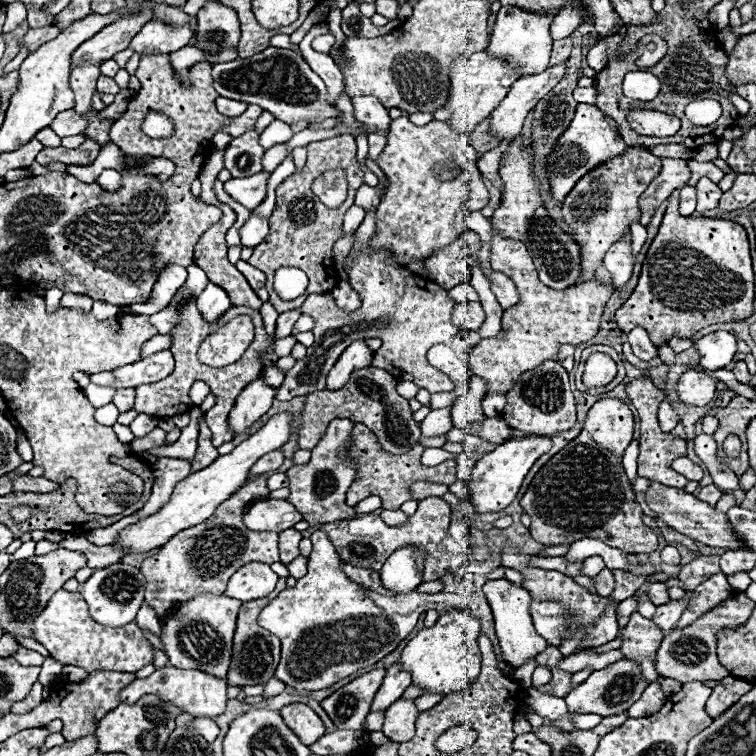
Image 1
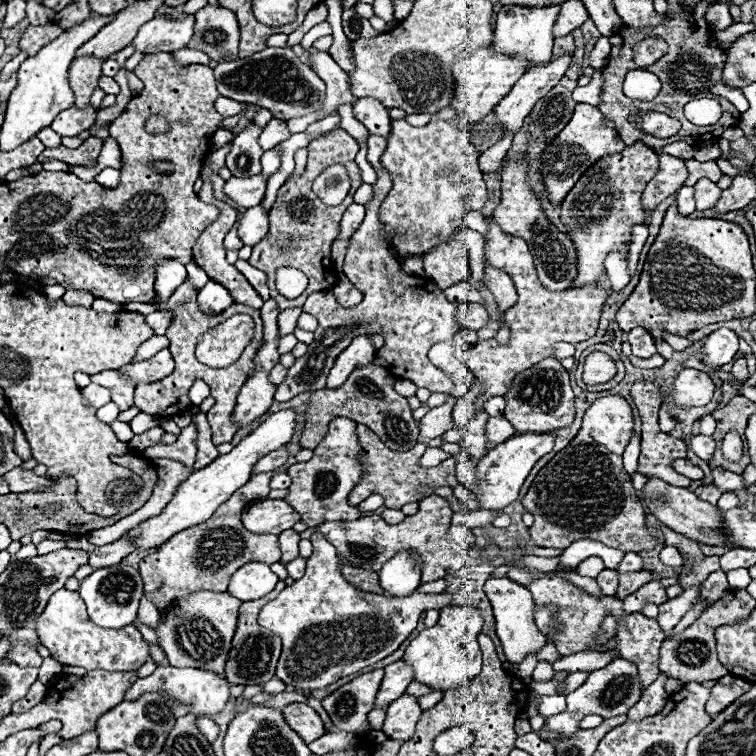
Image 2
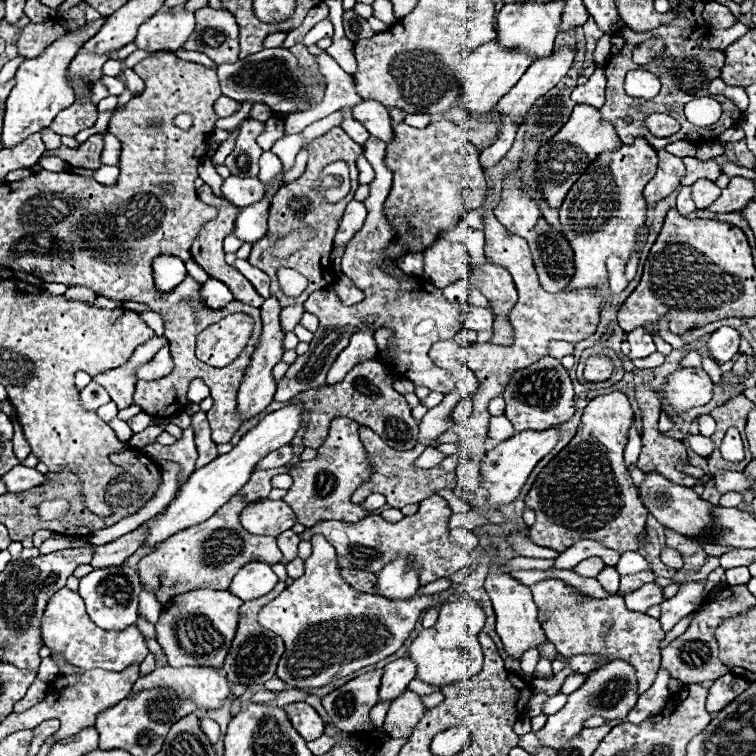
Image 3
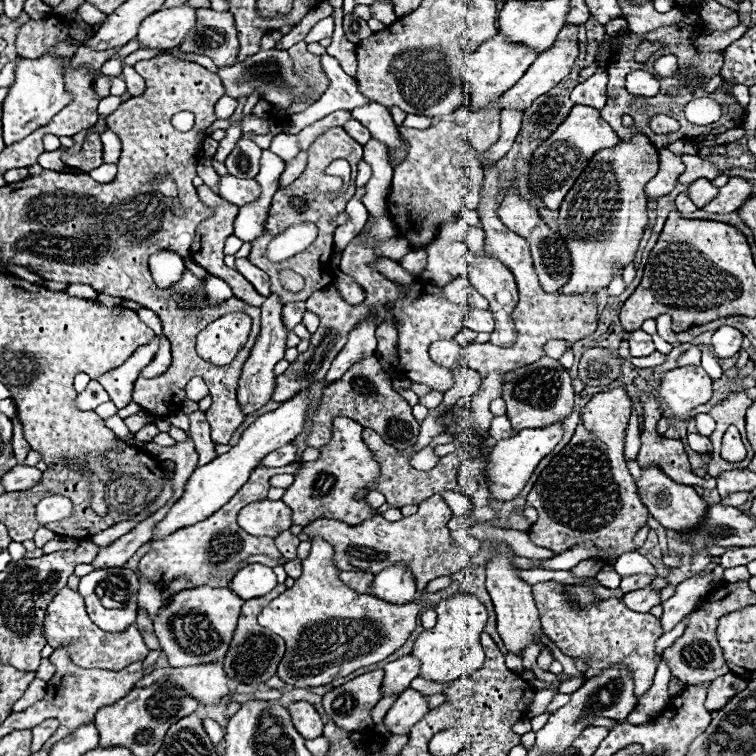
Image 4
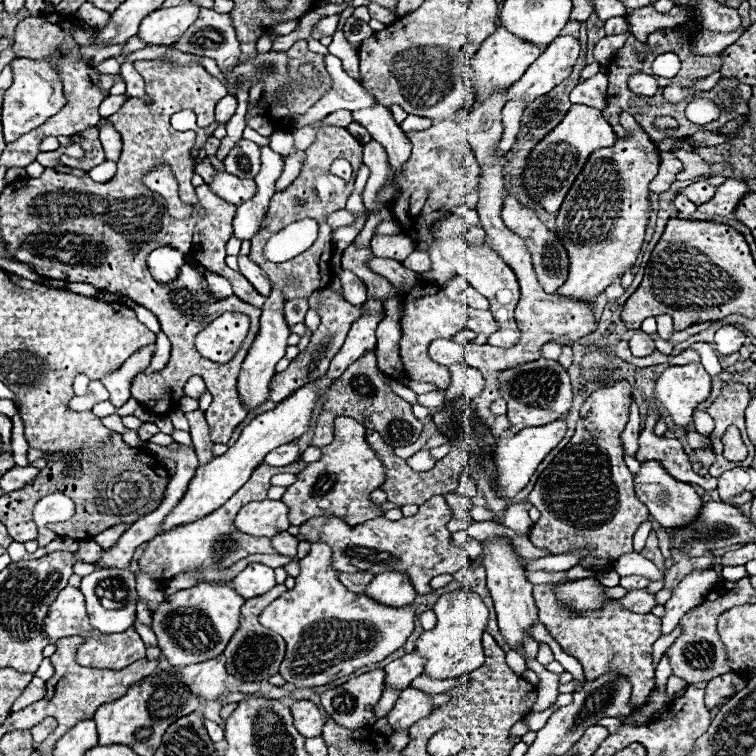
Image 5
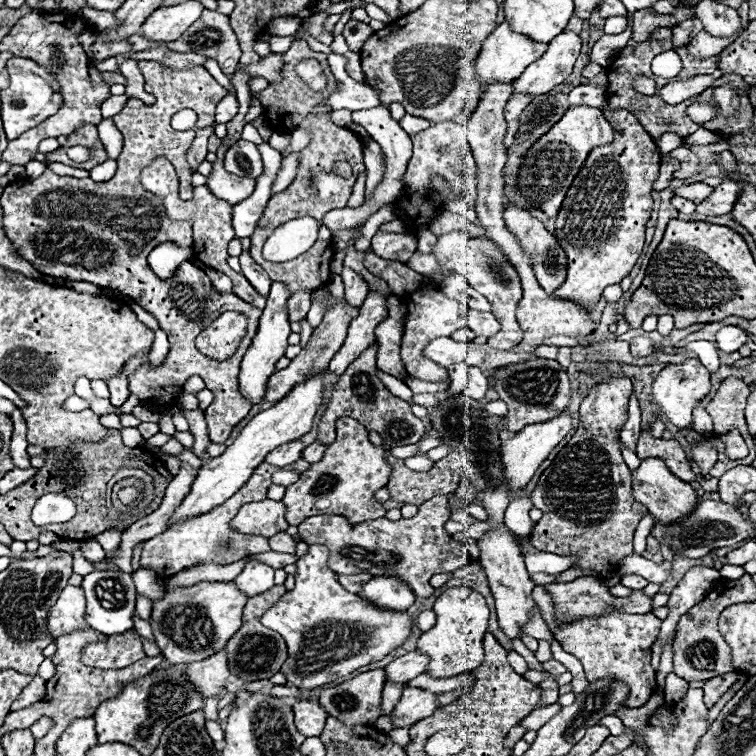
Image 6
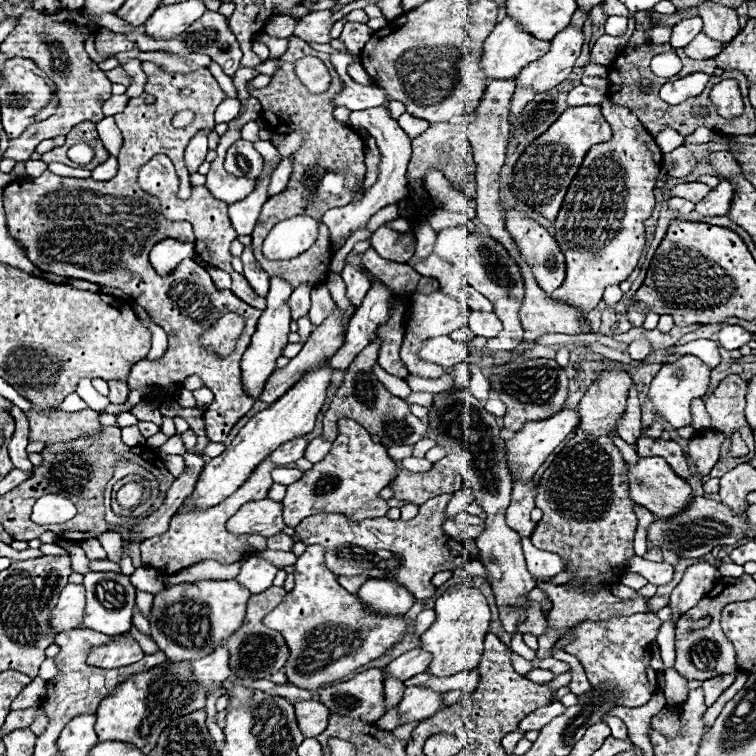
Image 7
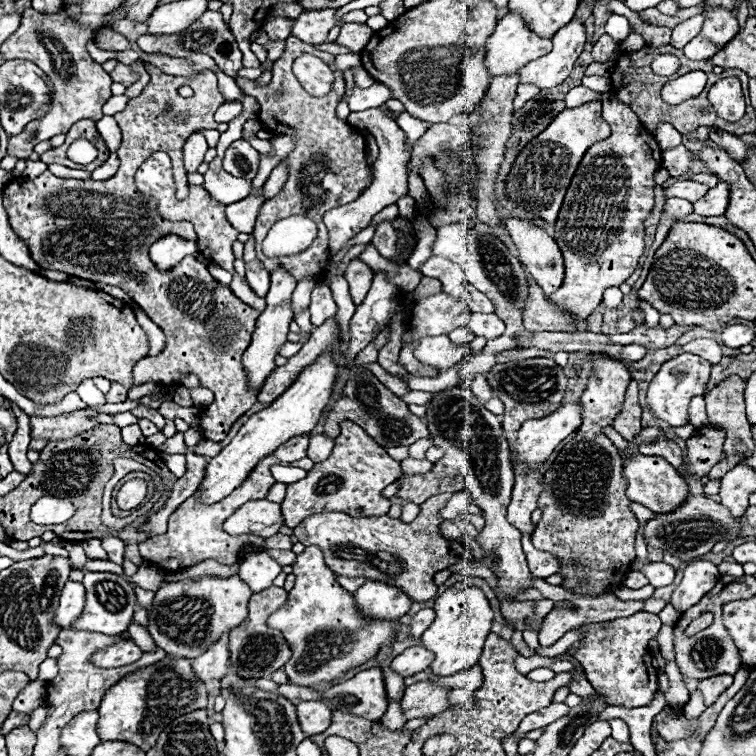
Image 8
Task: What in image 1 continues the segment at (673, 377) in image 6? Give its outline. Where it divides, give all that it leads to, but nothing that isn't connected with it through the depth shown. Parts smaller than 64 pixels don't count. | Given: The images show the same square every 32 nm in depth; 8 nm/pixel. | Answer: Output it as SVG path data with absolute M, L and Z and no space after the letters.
M688 370L682 374L682 378L676 384L678 398L692 406L706 406L716 392L716 378L708 376L706 372Z

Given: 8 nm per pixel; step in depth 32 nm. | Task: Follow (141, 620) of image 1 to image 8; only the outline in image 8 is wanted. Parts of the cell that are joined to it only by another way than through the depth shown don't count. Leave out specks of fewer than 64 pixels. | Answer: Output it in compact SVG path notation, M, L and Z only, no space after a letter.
M144 564L144 566L140 566L138 572L132 576L132 582L134 582L136 586L144 588L144 590L156 592L156 590L164 584L164 572L162 572L160 568L156 568L156 566Z

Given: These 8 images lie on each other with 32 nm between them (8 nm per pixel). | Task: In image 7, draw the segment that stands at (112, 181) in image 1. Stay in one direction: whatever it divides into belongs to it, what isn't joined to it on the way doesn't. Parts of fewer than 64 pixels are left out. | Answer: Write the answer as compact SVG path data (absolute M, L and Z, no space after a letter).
M108 158L104 164L100 164L100 166L96 166L96 168L92 170L92 178L98 180L98 182L108 180L108 178L112 178L112 176L116 174L116 170L118 170L116 158Z

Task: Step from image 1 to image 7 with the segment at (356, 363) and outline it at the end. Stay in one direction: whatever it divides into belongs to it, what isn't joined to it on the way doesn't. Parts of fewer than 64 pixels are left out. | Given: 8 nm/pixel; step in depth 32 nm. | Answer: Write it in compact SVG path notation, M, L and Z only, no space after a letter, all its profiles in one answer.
M376 282L368 290L364 302L356 308L354 318L348 322L344 346L330 358L330 366L334 366L336 372L346 370L356 354L360 354L360 350L364 350L364 346L368 346L376 338L376 328L390 318L392 296L394 292L380 282Z

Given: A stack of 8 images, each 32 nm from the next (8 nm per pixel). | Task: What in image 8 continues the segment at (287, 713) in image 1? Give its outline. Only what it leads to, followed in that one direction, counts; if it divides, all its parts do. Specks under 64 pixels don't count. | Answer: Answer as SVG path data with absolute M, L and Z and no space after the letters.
M320 700L300 702L296 704L296 712L306 736L322 734L330 726L330 720L332 720L332 710Z

